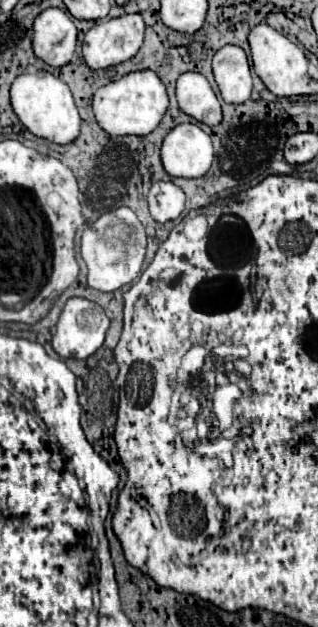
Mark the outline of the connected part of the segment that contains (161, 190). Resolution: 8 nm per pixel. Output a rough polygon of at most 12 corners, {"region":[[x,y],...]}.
{"region":[[171,181],[149,189],[149,211],[159,223],[179,219],[185,193]]}

